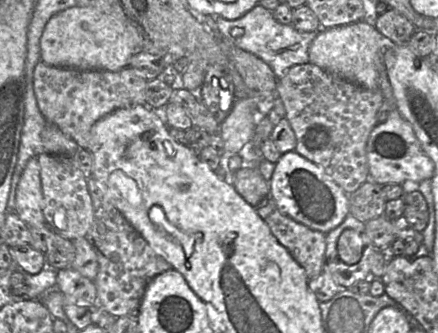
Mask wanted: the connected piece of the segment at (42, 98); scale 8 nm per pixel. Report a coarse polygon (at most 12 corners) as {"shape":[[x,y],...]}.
{"shape":[[39,61],[40,112],[81,149],[94,124],[146,105],[138,70],[77,70]]}

